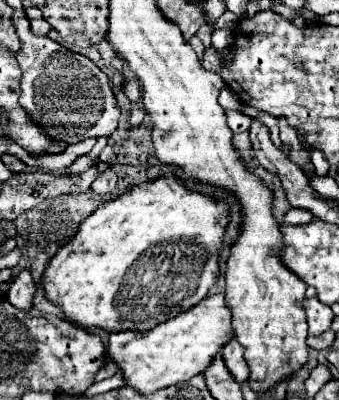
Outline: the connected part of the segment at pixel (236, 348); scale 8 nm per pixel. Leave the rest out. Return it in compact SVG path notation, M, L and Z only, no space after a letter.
M232 339L226 347L224 347L224 351L222 351L222 357L224 357L224 363L226 363L226 367L228 367L228 371L232 373L232 377L238 381L238 383L244 383L246 379L248 379L248 375L250 375L250 369L248 369L248 365L246 365L246 361L244 361L244 347L236 341L236 339Z

